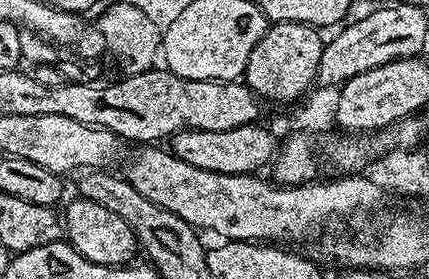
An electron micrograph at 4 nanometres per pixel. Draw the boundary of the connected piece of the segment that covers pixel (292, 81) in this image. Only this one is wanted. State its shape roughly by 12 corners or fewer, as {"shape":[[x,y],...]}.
{"shape":[[303,22],[268,25],[245,81],[295,102],[316,85],[325,45]]}

